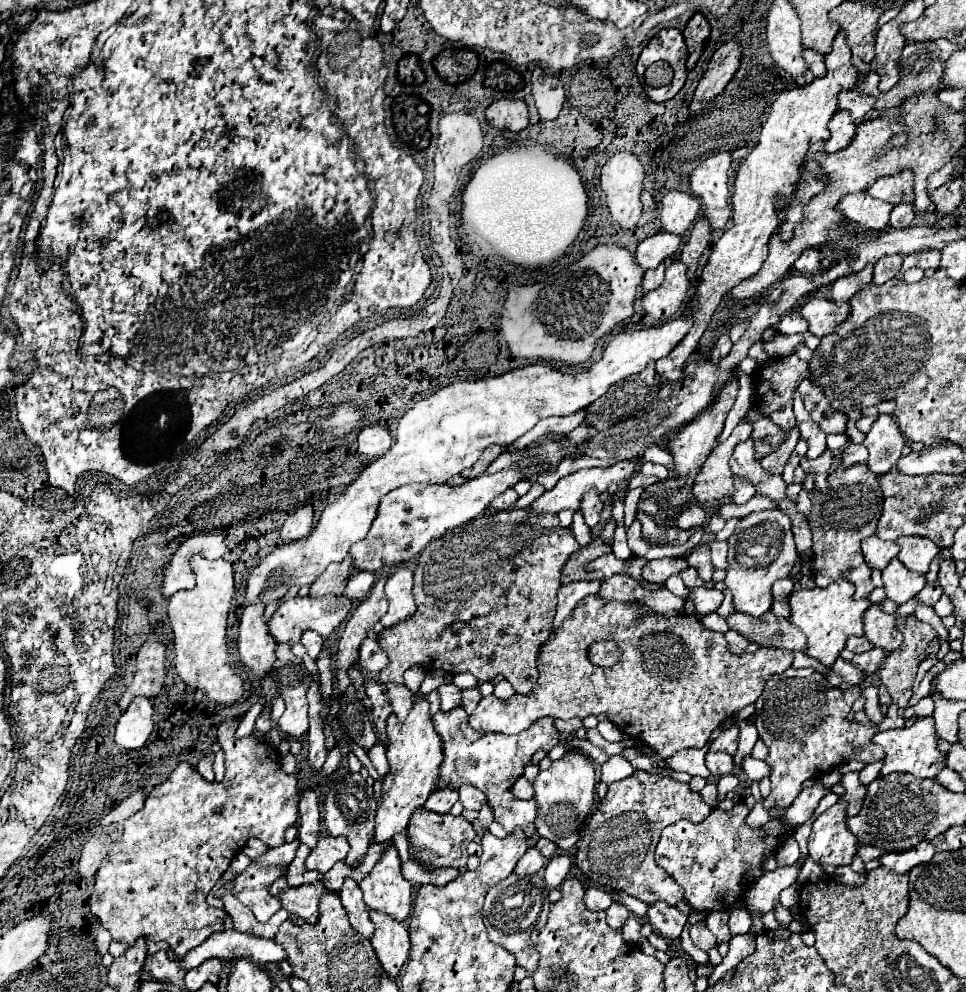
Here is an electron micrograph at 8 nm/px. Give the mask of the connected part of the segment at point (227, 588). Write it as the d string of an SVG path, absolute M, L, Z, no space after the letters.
M199 555L191 557L191 569L193 569L193 573L197 575L197 585L195 585L193 589L177 591L177 593L169 599L169 611L167 611L167 613L169 613L169 625L171 625L171 631L173 631L173 637L175 637L175 639L173 639L173 645L175 645L175 671L177 671L177 675L185 681L185 685L203 691L211 703L217 703L217 705L233 705L233 703L243 695L243 681L241 681L241 675L237 673L237 669L233 669L235 663L233 663L233 659L231 659L229 653L227 653L227 637L225 637L229 601L231 601L231 597L233 597L233 569L231 569L231 567L205 567L205 559L203 559L203 567L201 567L201 557L199 557Z

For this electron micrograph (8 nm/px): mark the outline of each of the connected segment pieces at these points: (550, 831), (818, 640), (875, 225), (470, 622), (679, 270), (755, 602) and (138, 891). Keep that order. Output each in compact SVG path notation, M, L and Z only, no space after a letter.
M567 751L559 761L553 761L547 771L541 771L533 781L537 801L537 833L561 849L571 849L583 829L583 823L593 807L595 799L595 769L589 757L579 751Z
M839 579L825 589L819 589L819 587L799 589L789 595L789 607L791 607L789 623L793 623L795 627L799 627L805 633L805 637L807 637L805 655L807 657L815 657L823 665L833 665L835 659L839 657L841 649L845 647L847 637L849 635L857 635L857 637L863 635L861 615L871 605L871 601L869 599L855 601L853 593L855 593L853 583Z
M859 191L853 195L845 195L837 207L849 223L855 223L861 229L881 231L889 223L889 213L893 209L891 203L873 199L867 191Z
M527 509L481 515L465 523L465 527L429 543L421 551L415 569L413 595L417 613L413 619L397 623L397 627L389 627L381 635L381 647L389 655L389 665L379 673L379 681L383 685L403 685L405 671L421 663L425 669L443 669L451 675L471 673L479 681L505 675L516 693L529 695L537 683L537 651L551 633L557 591L561 587L561 567L579 547L571 529L561 529L557 515L529 515Z
M673 261L667 267L665 281L661 283L661 287L645 293L641 299L645 313L655 319L667 321L681 309L689 289L689 279L685 277L685 271L687 267L681 261Z
M765 509L743 517L729 537L729 555L727 555L727 577L725 585L733 593L735 611L759 617L771 607L771 585L777 579L785 579L797 559L795 541L791 533L789 517L779 509Z
M229 717L217 731L217 742L227 750L225 779L221 783L205 783L191 765L179 763L175 771L147 795L145 807L125 821L121 841L103 859L89 905L91 913L111 933L113 941L125 941L127 945L133 945L137 937L167 941L173 953L183 959L187 951L203 943L211 933L223 931L221 919L225 913L211 909L205 897L227 871L231 859L243 849L245 841L257 837L269 847L285 843L283 835L287 827L295 825L299 817L297 777L281 771L279 755L271 745L257 741L253 735L235 739L235 729L237 719Z

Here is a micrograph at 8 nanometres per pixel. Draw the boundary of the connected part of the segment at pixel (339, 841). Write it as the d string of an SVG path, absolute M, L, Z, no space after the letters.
M321 835L317 845L311 849L309 857L305 859L307 869L317 869L321 873L327 873L337 861L343 861L349 851L347 839L345 837L331 837L331 835Z

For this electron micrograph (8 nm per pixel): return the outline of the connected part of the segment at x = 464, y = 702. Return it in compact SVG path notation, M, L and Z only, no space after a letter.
M473 687L473 689L463 689L463 691L461 691L461 707L463 707L467 713L471 713L471 711L477 707L479 701L481 701L481 695L479 695L479 689L477 689L477 687Z

